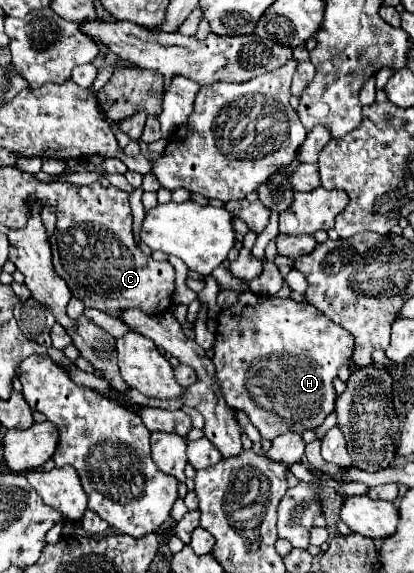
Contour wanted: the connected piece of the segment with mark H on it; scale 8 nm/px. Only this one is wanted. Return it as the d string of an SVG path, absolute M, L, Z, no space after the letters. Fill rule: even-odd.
M244 292L240 294L238 304L218 314L216 346L212 360L216 366L218 382L222 384L226 404L234 410L246 412L262 438L274 440L284 432L302 434L304 430L318 428L324 422L324 418L334 410L338 398L332 382L342 366L350 366L354 362L350 358L352 352L354 340L350 338L350 334L346 334L342 326L330 322L330 318L326 318L320 310L314 310L314 306L306 302L294 302L292 298Z

